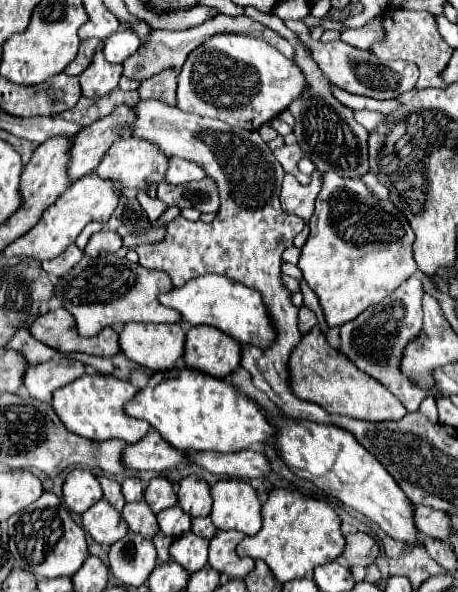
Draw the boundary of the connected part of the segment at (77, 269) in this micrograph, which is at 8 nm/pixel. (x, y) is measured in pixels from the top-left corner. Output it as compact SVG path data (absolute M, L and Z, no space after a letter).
M100 253L98 257L84 255L80 259L80 263L76 263L72 267L70 273L62 275L58 279L58 283L54 285L54 295L62 301L62 307L74 315L76 331L82 337L94 337L104 327L124 325L124 323L130 323L130 321L138 321L138 323L178 323L178 315L174 315L174 311L170 311L168 307L160 307L160 303L158 303L158 295L162 291L170 291L170 289L172 289L172 283L170 283L170 277L166 273L144 269L142 265L130 263L130 261L126 261L126 257L120 259L114 253Z

